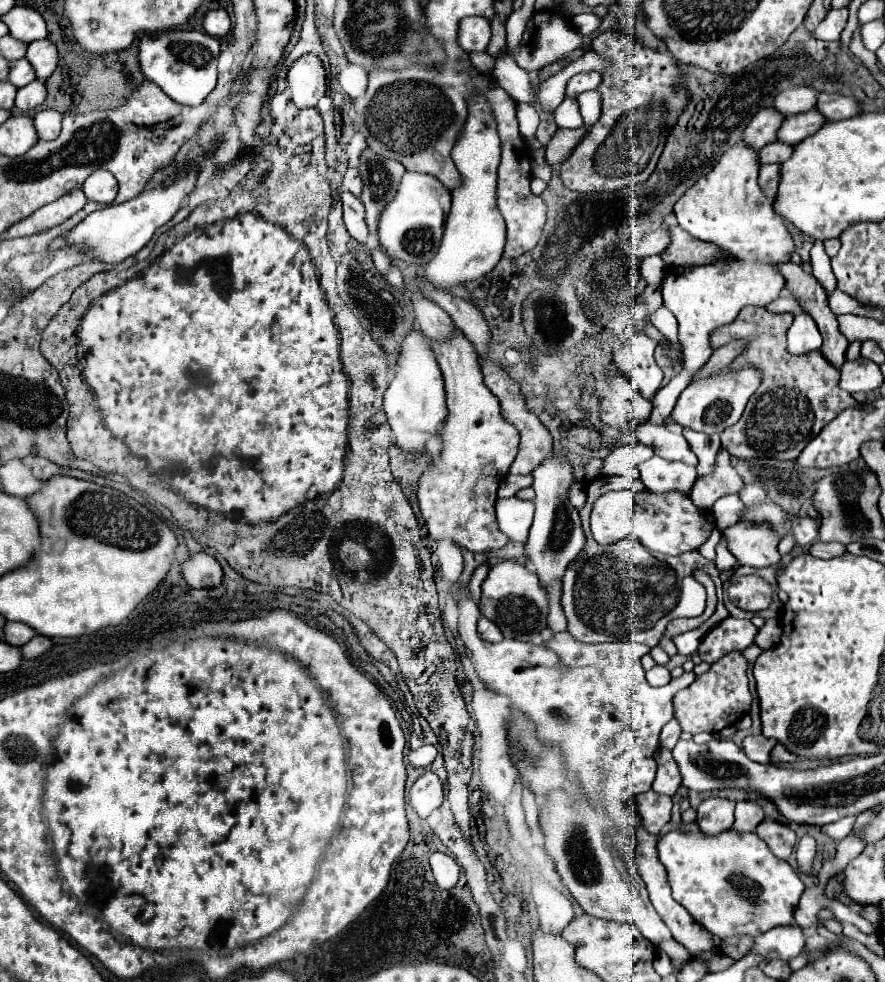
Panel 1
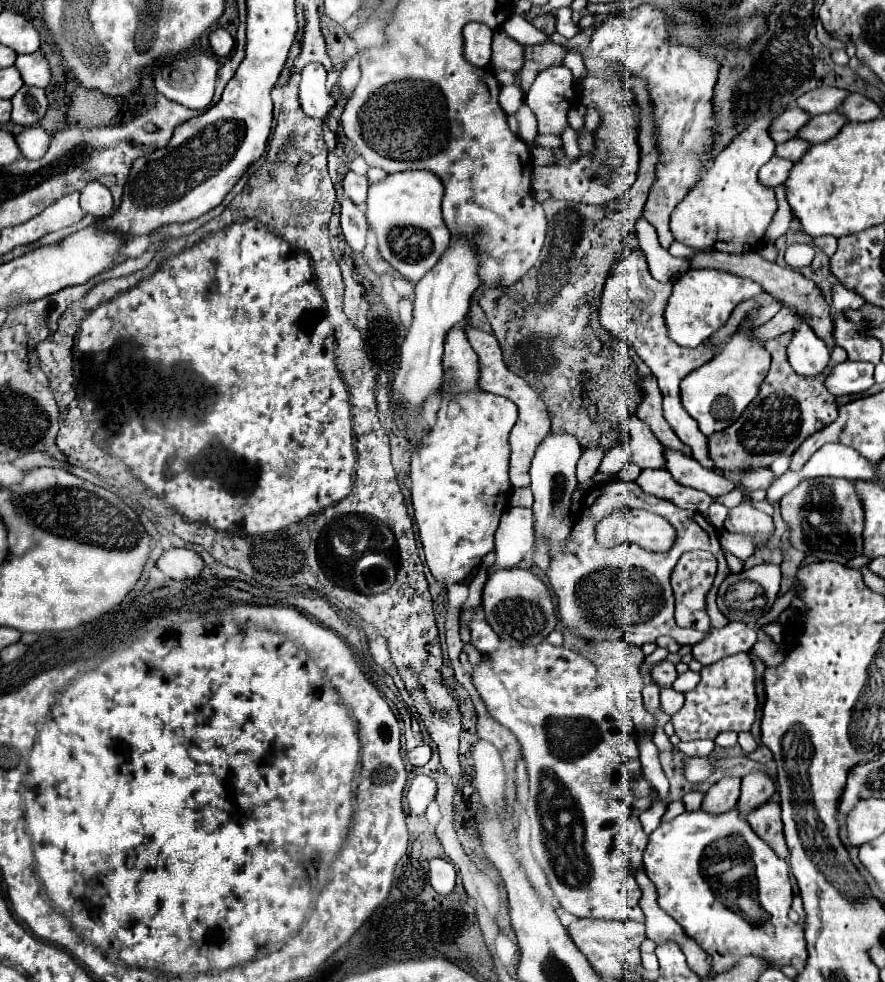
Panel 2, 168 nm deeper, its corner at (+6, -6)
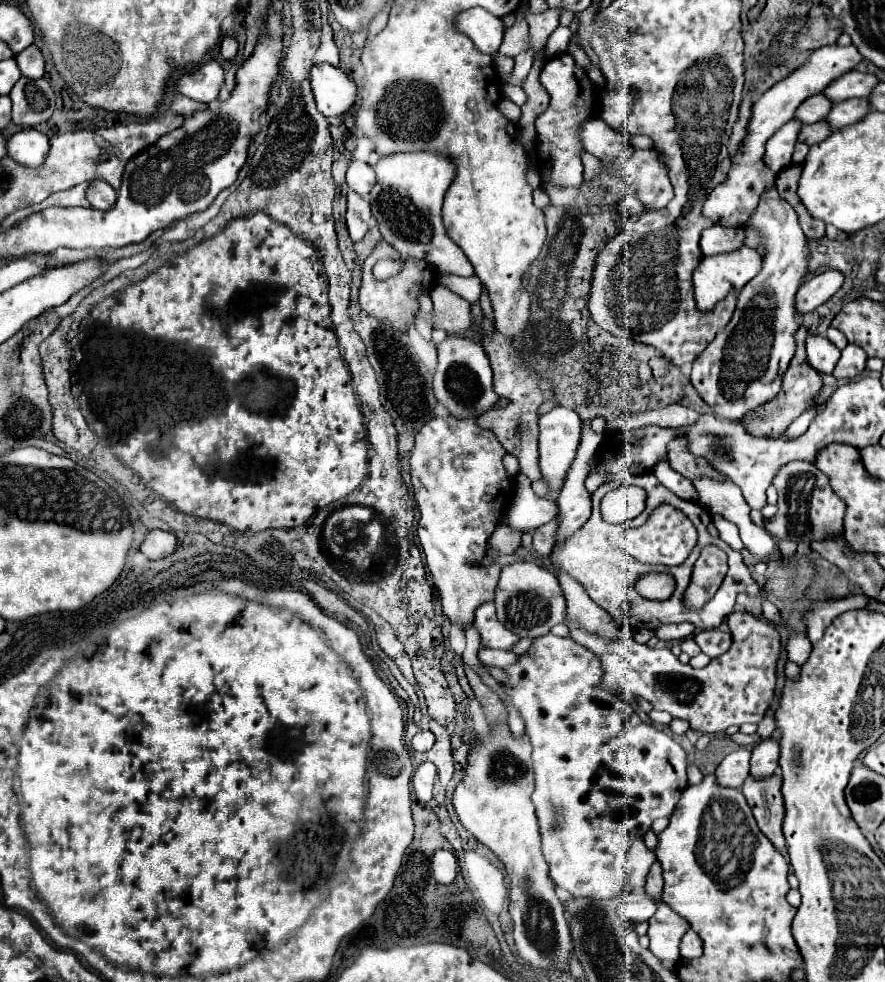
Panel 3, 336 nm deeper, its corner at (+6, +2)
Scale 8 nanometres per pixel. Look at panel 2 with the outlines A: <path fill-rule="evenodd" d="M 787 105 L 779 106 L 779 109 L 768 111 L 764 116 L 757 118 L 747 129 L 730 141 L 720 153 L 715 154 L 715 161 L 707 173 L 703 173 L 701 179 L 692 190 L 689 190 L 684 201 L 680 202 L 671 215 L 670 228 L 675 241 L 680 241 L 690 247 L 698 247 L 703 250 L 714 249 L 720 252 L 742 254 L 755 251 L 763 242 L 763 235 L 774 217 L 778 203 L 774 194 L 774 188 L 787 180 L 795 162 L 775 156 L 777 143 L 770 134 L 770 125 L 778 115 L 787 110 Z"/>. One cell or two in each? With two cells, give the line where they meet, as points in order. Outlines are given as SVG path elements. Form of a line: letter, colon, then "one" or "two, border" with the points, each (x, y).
A: two, border (774, 155), (758, 171), (759, 181), (763, 185), (773, 188)

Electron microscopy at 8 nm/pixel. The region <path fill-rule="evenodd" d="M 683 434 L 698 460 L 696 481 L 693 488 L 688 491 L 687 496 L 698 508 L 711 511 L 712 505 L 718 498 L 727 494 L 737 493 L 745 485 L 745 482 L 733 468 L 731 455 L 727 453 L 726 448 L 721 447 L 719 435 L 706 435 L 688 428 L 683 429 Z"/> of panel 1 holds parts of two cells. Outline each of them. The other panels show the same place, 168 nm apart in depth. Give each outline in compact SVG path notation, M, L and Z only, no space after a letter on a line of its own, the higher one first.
M688 428L683 429L683 434L698 460L697 477L709 475L716 463L717 453L721 451L719 435L706 435Z
M721 447L713 471L707 476L696 477L688 495L690 501L702 510L711 511L714 502L727 494L737 493L745 485L731 463L731 455Z

